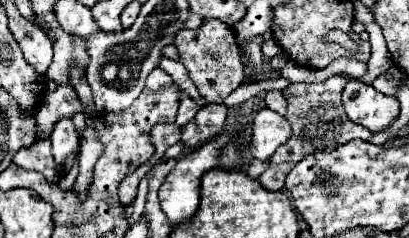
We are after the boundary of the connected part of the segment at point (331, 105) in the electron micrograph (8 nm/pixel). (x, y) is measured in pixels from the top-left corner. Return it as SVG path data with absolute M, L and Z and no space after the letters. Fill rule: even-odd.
M337 74L322 83L290 83L282 93L288 101L288 111L286 111L286 119L292 125L292 137L290 141L286 141L286 145L282 145L282 149L278 149L278 153L274 153L274 157L270 157L268 169L258 177L260 185L268 191L280 191L284 189L284 179L290 173L290 169L302 161L304 157L308 157L310 153L318 151L330 151L336 149L338 145L344 145L352 139L364 139L368 141L372 137L372 131L350 121L344 113L342 101L340 101L340 93L344 89L348 79L344 75Z

